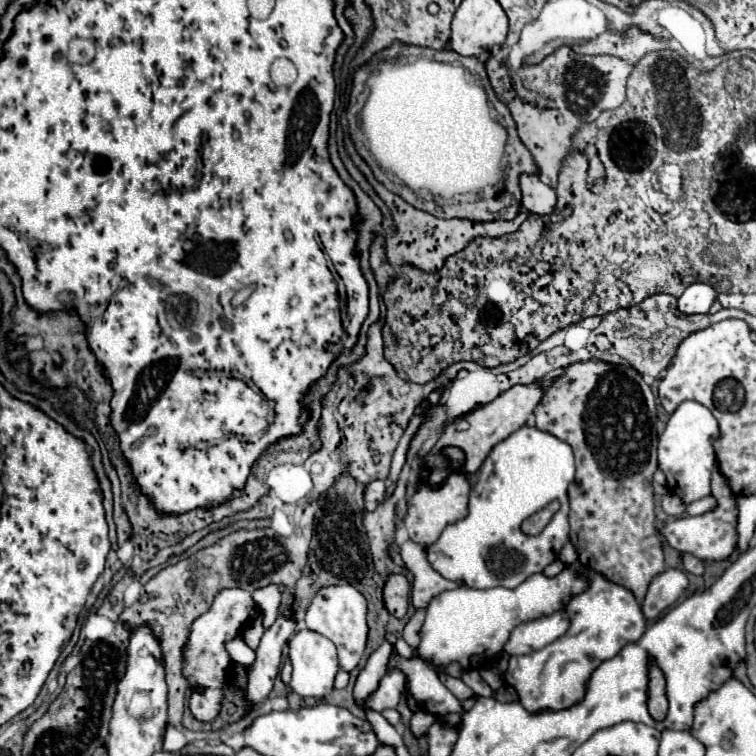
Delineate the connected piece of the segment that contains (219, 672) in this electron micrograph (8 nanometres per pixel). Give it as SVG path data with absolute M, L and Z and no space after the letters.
M224 589L216 595L212 607L208 613L198 617L192 623L190 639L184 649L184 677L192 687L202 687L204 693L194 693L190 699L190 711L200 721L212 721L220 711L222 701L222 689L228 683L228 673L232 659L224 647L228 639L234 639L240 635L242 627L248 625L252 619L252 613L258 611L258 605L254 603L252 595L244 589Z

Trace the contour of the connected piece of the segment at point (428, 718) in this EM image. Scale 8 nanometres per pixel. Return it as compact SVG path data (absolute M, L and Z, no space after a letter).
M416 711L414 717L412 717L412 721L410 721L410 731L412 731L414 737L422 737L422 735L428 733L428 729L430 729L436 721L438 721L436 715L432 715L432 713L428 713L428 711Z

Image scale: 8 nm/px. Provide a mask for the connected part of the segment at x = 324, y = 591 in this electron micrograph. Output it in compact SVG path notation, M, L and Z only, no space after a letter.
M330 585L330 587L318 589L310 607L306 609L304 623L308 629L328 637L336 645L338 661L344 671L352 671L358 665L358 661L364 655L366 635L368 635L366 599L358 589L354 589L352 585Z

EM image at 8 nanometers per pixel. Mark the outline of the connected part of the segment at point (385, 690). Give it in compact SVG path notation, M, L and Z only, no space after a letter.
M388 673L382 681L380 687L376 689L376 693L372 693L372 697L366 699L366 707L374 709L374 711L384 711L384 709L392 709L398 705L400 697L404 695L404 677L402 673Z

